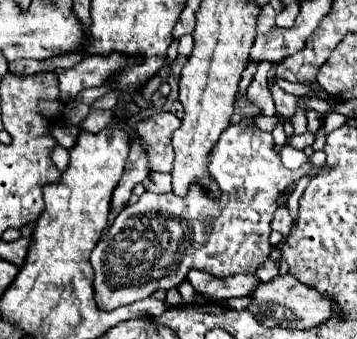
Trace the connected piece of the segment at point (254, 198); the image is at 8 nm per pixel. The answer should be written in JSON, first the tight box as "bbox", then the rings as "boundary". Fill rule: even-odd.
{"bbox":[90,119,324,311],"boundary":[[[244,119],[242,123],[230,125],[230,127],[220,135],[218,145],[216,145],[214,151],[210,153],[210,173],[212,173],[212,177],[216,179],[216,183],[220,185],[220,189],[222,189],[220,199],[208,197],[208,193],[206,193],[200,185],[194,185],[194,187],[190,187],[190,193],[188,193],[186,197],[176,197],[174,193],[154,195],[154,193],[146,191],[146,193],[140,197],[140,201],[138,201],[136,205],[128,205],[128,207],[124,207],[124,209],[120,211],[120,215],[118,215],[116,221],[112,223],[110,231],[106,233],[106,237],[102,237],[102,239],[98,241],[98,245],[94,247],[92,259],[90,259],[90,261],[92,261],[92,267],[94,267],[94,275],[96,275],[96,277],[94,277],[94,297],[96,297],[96,303],[98,303],[98,307],[100,307],[102,311],[112,311],[112,309],[116,309],[116,307],[120,307],[120,305],[128,305],[128,303],[134,303],[134,301],[138,301],[138,299],[150,297],[154,289],[172,289],[172,287],[178,287],[178,285],[186,279],[190,267],[202,269],[202,271],[206,271],[206,273],[210,273],[210,275],[214,275],[214,277],[230,277],[230,275],[236,275],[236,273],[254,273],[254,271],[258,269],[258,265],[262,265],[262,263],[268,259],[270,247],[272,247],[270,241],[268,241],[268,237],[270,237],[270,233],[272,233],[270,221],[272,221],[272,215],[274,215],[274,211],[276,211],[276,207],[278,207],[278,203],[276,203],[278,195],[280,195],[290,183],[294,183],[296,179],[306,177],[308,173],[310,173],[310,177],[318,175],[318,173],[324,169],[324,165],[322,165],[322,167],[314,167],[314,165],[308,161],[304,167],[300,167],[300,169],[296,169],[296,171],[286,169],[286,167],[282,165],[282,161],[280,161],[280,155],[274,151],[274,139],[272,139],[272,135],[270,135],[270,133],[264,133],[264,131],[258,131],[258,129],[254,129],[254,127],[252,127],[252,129],[246,129],[246,127],[244,127],[246,121],[250,121],[250,119]]]}

